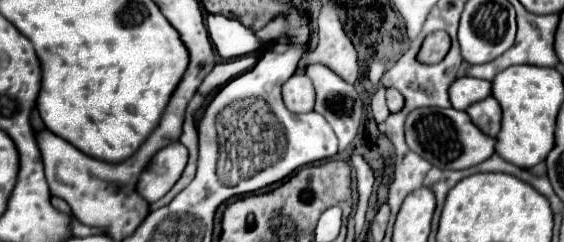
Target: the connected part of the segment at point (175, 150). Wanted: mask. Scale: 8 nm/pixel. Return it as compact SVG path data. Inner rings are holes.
M173 142L165 146L161 152L155 154L155 158L141 174L137 192L147 202L159 200L181 178L185 164L187 164L187 148L181 142Z

